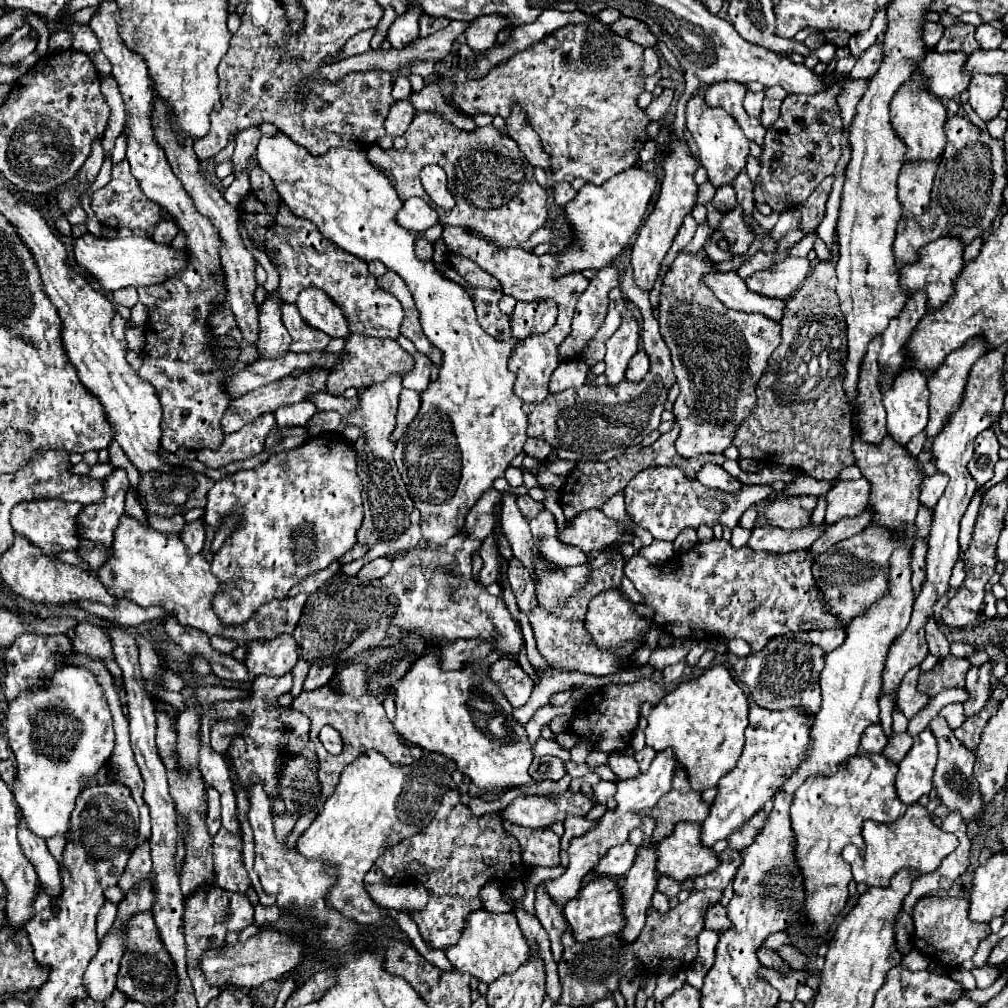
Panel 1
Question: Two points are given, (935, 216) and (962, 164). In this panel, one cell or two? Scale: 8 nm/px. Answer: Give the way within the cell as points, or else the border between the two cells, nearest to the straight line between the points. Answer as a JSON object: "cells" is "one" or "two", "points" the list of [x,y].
{"cells":"one","points":[[942,189]]}

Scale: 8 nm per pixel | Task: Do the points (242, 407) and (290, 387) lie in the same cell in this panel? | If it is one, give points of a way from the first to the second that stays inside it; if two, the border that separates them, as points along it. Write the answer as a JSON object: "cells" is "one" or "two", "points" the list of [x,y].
{"cells":"one","points":[[266,397]]}

